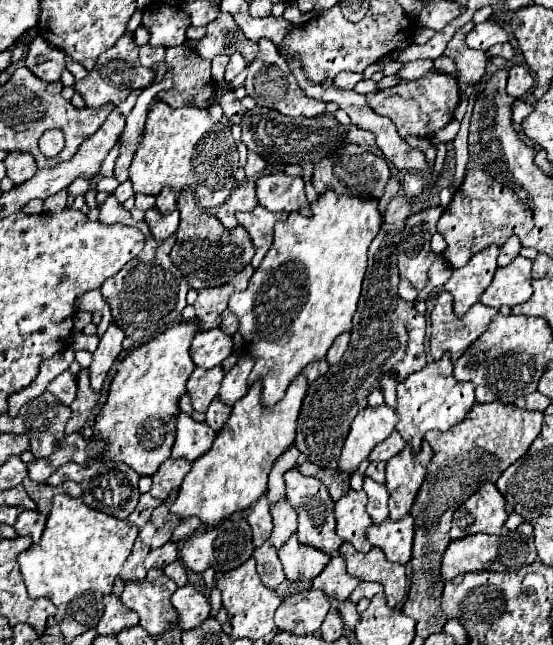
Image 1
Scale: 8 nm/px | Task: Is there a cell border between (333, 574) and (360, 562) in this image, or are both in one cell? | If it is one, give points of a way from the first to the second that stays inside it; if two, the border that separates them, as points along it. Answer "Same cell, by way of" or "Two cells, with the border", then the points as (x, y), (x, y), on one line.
Two cells, with the border (339, 554), (343, 555), (344, 559), (346, 560), (348, 573), (352, 575), (352, 577), (358, 578), (361, 582)

